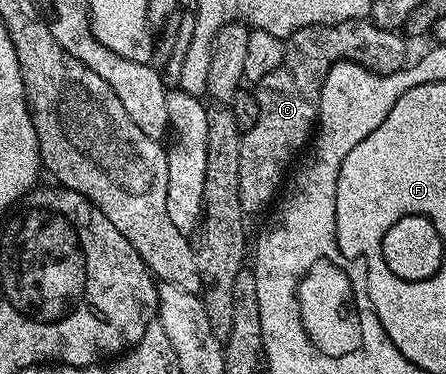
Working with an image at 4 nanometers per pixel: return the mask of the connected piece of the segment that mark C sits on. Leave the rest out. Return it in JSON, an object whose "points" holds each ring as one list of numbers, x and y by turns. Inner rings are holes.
{"points":[[367,18,330,25,310,25,288,36,282,65,278,65,274,73,266,73,266,77,255,84,258,121,254,129,240,136,242,165,238,165,238,197,245,213,267,212,273,206,293,166,292,158,305,150,313,134,320,113,322,85,328,70,341,59,348,59,351,63,361,63,379,75,401,71,409,62,407,41,400,31,382,29]]}

